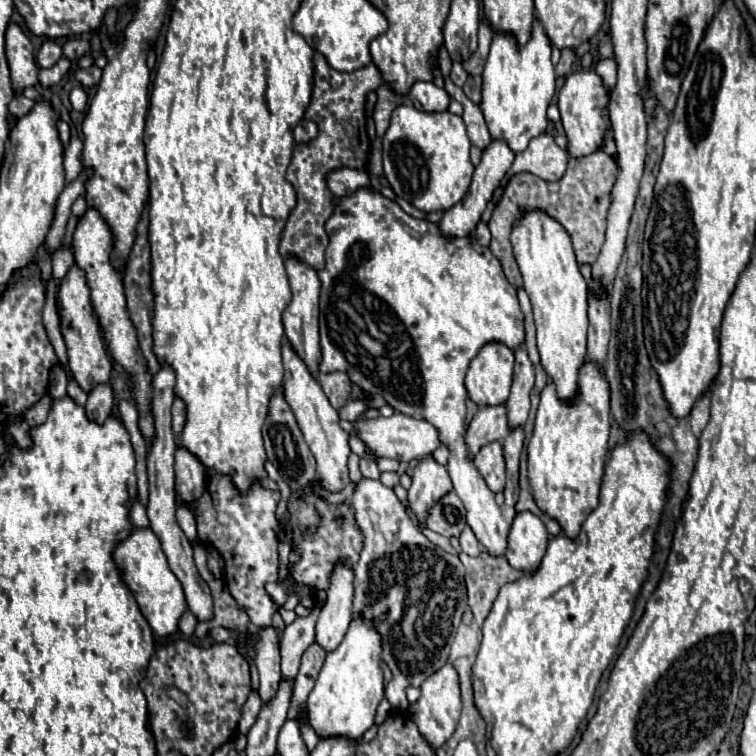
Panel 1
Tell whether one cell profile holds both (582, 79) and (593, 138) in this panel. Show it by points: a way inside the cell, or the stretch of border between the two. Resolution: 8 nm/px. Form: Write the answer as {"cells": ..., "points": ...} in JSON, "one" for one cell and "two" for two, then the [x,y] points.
{"cells":"one","points":[[585,109]]}

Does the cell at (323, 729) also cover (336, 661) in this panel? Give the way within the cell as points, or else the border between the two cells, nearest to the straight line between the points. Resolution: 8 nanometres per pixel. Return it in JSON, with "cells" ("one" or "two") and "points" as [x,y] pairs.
{"cells":"one","points":[[323,700]]}

